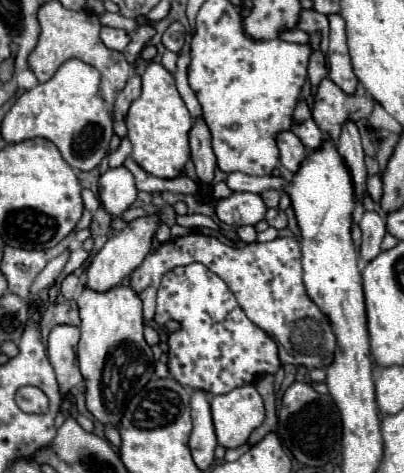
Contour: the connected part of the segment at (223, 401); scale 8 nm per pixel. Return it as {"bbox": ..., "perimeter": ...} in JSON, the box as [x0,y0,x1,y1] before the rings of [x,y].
{"bbox":[209,384,265,448],"perimeter":[[[253,384],[237,386],[227,394],[211,396],[209,402],[217,440],[225,448],[243,446],[249,434],[259,428],[265,418],[263,400]]]}

